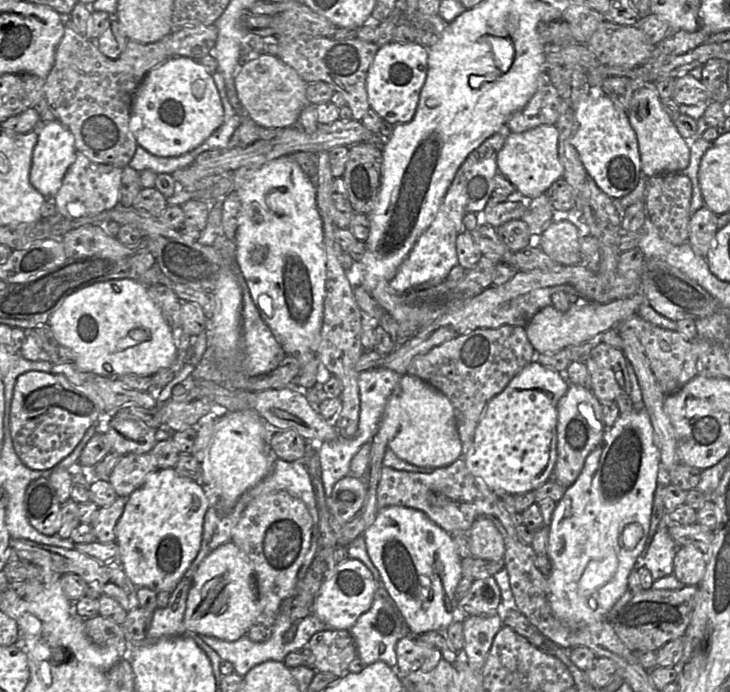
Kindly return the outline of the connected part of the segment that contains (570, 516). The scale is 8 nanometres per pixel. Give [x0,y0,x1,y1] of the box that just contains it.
[547,409,661,628]

